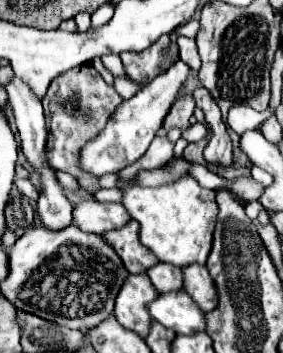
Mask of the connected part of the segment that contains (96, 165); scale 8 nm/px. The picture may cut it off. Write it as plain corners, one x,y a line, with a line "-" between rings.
178,59
164,75
158,75
156,79
152,79
142,91
138,91
132,99
122,101
116,111
112,113
112,117
108,119
106,127
92,139
88,141
82,151
80,151
80,169
84,173
90,173
92,177
102,177
108,173
118,173
124,167
136,163
148,149
148,145
152,143
156,131
162,127
162,121
166,117
166,113
170,111
174,99
178,97
178,91
184,83
184,79
188,77
190,67

